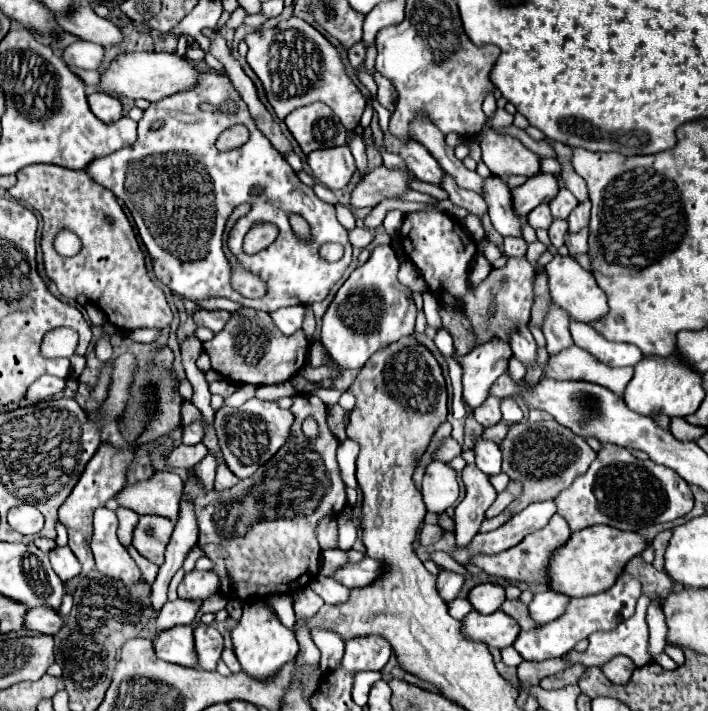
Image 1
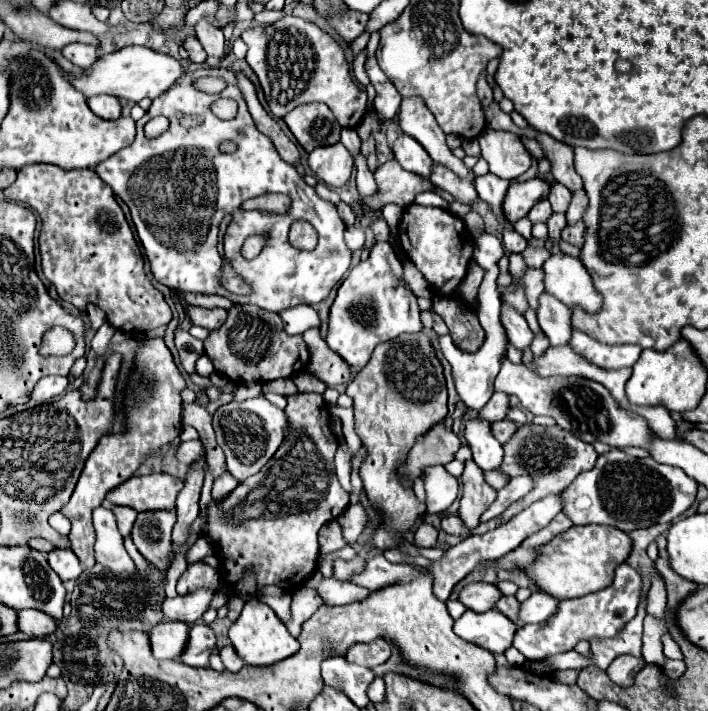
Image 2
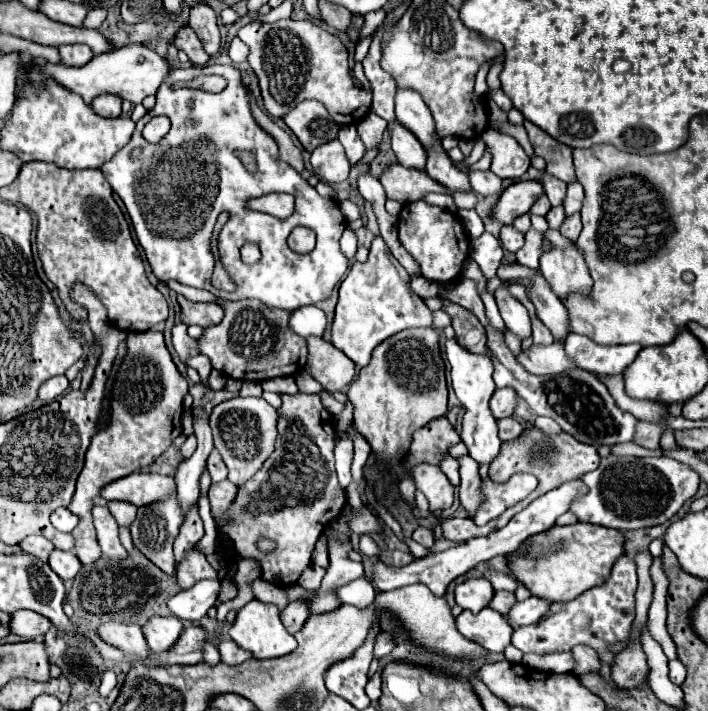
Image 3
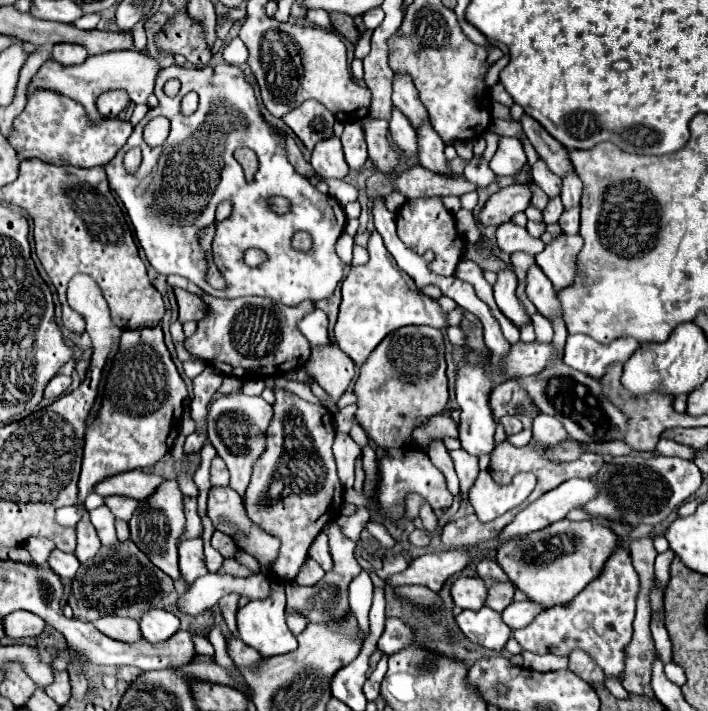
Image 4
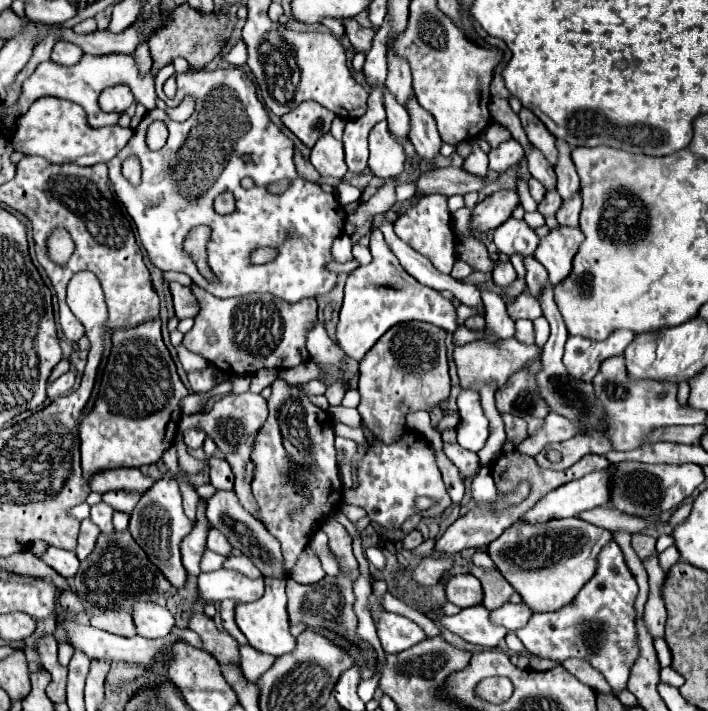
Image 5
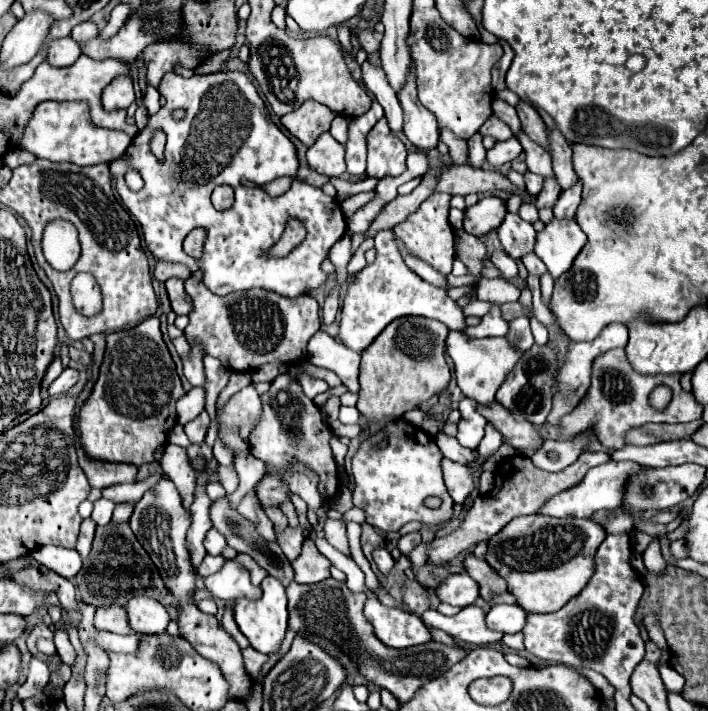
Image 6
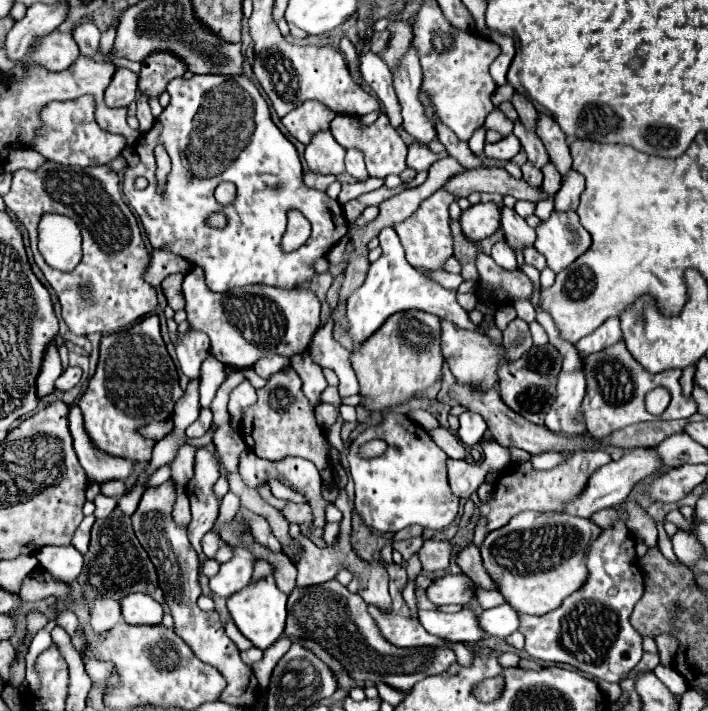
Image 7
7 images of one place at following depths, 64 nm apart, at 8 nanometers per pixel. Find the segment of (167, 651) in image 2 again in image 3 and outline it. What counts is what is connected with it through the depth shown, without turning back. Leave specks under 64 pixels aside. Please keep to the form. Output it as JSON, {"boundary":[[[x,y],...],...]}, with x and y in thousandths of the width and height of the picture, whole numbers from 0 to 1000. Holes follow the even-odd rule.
{"boundary":[[[218,866],[209,872],[209,878],[201,886],[212,914],[218,920],[229,920],[249,906],[260,880],[249,866]]]}

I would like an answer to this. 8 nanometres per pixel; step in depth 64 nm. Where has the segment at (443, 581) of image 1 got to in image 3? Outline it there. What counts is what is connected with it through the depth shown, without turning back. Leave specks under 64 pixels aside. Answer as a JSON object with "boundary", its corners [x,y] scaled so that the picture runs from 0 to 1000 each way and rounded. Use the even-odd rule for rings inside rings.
{"boundary":[[[808,675],[802,681],[794,681],[791,686],[785,689],[777,689],[771,692],[768,698],[757,700],[746,714],[740,714],[737,720],[732,720],[712,743],[706,745],[698,745],[692,748],[689,754],[678,754],[678,757],[667,757],[661,762],[653,762],[653,765],[644,765],[627,776],[616,776],[616,779],[607,779],[602,785],[593,785],[593,788],[585,788],[582,793],[576,796],[565,796],[565,799],[556,799],[556,796],[545,796],[540,788],[531,788],[528,796],[525,796],[525,813],[520,813],[528,827],[534,830],[556,830],[556,827],[565,827],[565,824],[576,824],[576,821],[588,821],[588,819],[596,819],[602,824],[607,824],[610,835],[613,838],[621,838],[627,841],[630,835],[630,827],[638,816],[644,816],[647,810],[655,810],[661,802],[667,802],[675,790],[686,790],[686,788],[695,788],[698,782],[715,782],[715,779],[723,779],[729,776],[737,762],[754,751],[763,751],[768,745],[774,745],[782,731],[797,723],[805,712],[805,706],[811,703],[811,698],[816,695],[825,695],[828,686],[819,675]]]}

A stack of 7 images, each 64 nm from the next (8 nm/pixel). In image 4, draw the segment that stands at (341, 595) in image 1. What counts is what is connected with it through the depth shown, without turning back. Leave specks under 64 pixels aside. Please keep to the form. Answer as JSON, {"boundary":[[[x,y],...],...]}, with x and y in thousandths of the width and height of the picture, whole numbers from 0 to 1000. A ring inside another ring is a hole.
{"boundary":[[[511,805],[508,810],[503,810],[494,819],[494,827],[492,827],[494,855],[500,858],[503,869],[508,872],[508,880],[514,883],[514,889],[520,889],[520,861],[525,852],[525,838],[528,838],[528,824],[517,805]]]}

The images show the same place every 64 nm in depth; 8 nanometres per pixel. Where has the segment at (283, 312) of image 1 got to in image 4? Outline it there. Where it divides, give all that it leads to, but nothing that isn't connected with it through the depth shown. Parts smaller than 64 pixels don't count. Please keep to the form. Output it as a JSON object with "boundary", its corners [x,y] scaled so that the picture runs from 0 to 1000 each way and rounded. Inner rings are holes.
{"boundary":[[[444,433],[441,439],[435,439],[435,444],[429,444],[421,456],[424,467],[441,481],[441,484],[463,484],[463,444],[460,439],[455,439],[452,433]]]}

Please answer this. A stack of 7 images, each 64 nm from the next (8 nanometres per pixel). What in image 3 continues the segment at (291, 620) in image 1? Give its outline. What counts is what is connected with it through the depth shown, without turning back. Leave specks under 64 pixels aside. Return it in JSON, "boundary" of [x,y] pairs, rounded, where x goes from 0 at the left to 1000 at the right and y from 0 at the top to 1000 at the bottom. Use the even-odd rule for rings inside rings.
{"boundary":[[[359,816],[356,821],[356,830],[359,830],[359,838],[362,844],[370,844],[370,847],[379,847],[379,850],[390,850],[393,858],[398,861],[407,850],[407,838],[401,833],[401,827],[393,827],[390,821],[379,821],[373,816]]]}

